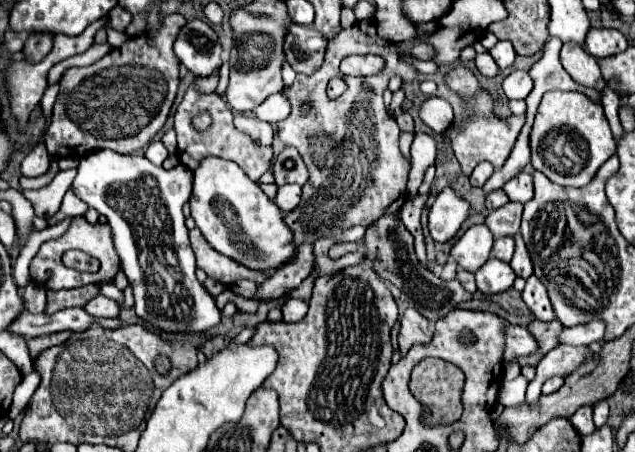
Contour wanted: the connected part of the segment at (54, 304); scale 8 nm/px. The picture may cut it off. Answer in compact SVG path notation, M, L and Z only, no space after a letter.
M105 281L95 283L95 285L85 285L79 289L61 289L61 291L53 291L47 289L47 309L45 315L53 315L61 309L69 309L69 307L85 307L85 303L91 297L99 295L101 285L105 285Z

